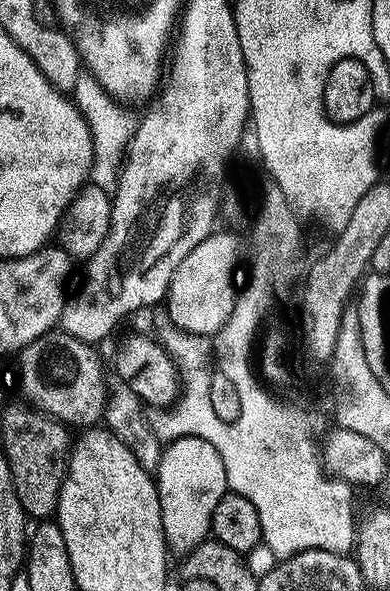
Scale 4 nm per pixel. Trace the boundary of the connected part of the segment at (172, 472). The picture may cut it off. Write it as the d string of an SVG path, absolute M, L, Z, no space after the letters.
M181 437L169 442L162 450L156 470L156 484L167 546L171 550L195 549L201 541L211 536L212 511L228 492L224 459L220 459L220 451L199 437Z

